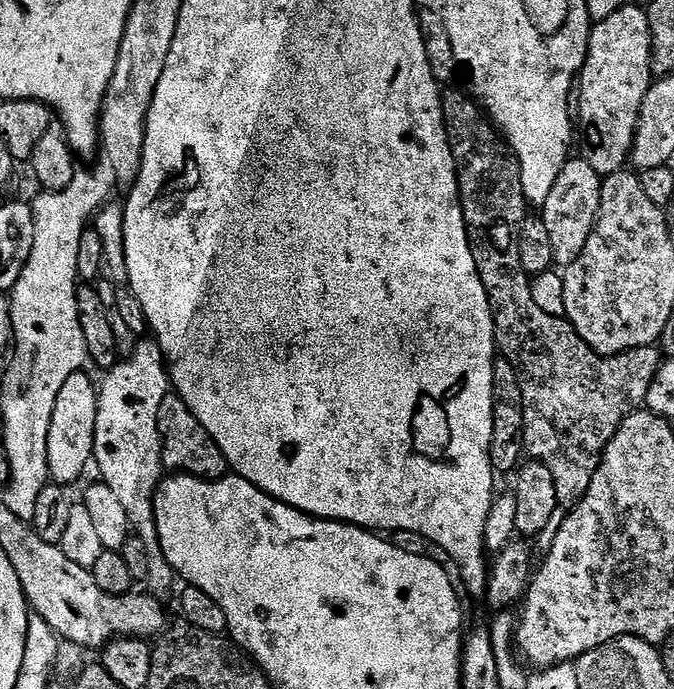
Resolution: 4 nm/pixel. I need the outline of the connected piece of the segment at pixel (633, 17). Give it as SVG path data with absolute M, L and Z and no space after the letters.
M628 2L618 14L610 14L610 18L593 27L588 57L578 77L578 128L584 131L582 159L594 166L601 178L613 176L629 163L643 100L653 83L648 13L643 7L635 8Z

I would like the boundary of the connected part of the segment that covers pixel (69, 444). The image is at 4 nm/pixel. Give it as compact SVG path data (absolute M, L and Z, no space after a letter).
M85 371L75 372L67 378L54 404L50 432L47 435L47 466L51 481L61 486L72 486L84 472L86 464L93 461L95 452L94 429L97 425L97 398L95 381Z

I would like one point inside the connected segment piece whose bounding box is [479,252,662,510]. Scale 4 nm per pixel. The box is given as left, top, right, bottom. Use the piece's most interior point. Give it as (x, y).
(574, 400)

